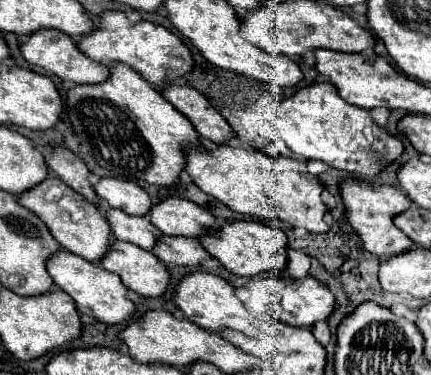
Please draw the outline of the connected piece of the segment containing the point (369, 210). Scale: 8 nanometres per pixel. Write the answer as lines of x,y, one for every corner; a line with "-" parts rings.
349,180
349,182
341,184
341,196
347,206
347,220
353,226
353,230
361,236
365,250
369,250
371,254
375,254
383,260
389,260
389,258
399,256
413,248
413,240
409,236
405,236
393,224
395,216
399,216
401,212
405,212
413,206
411,198
401,188
381,186
381,184
373,184
367,180

